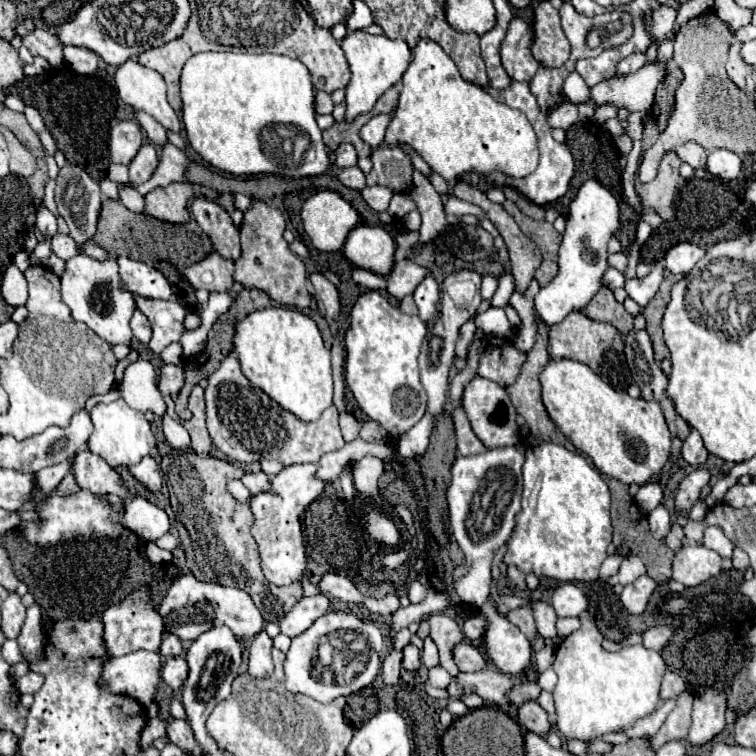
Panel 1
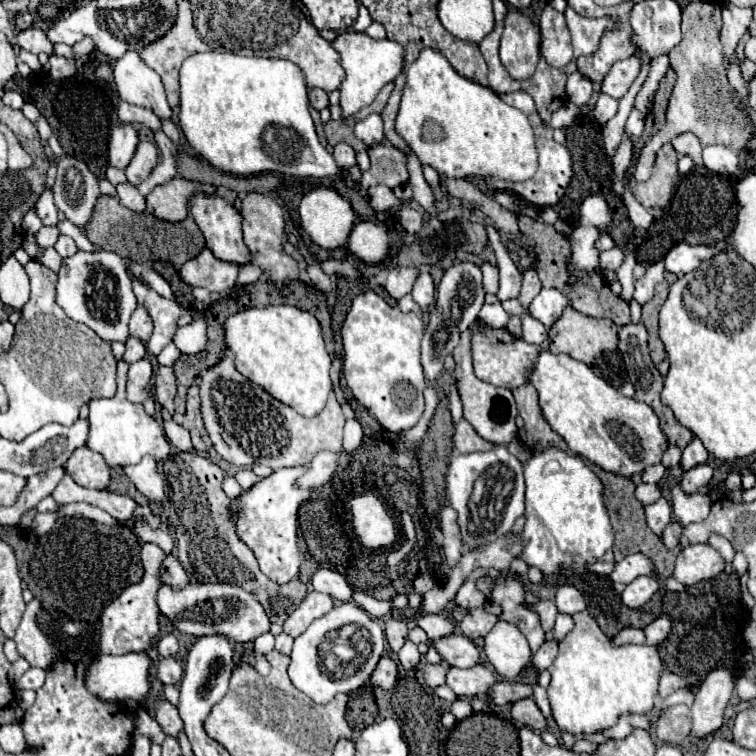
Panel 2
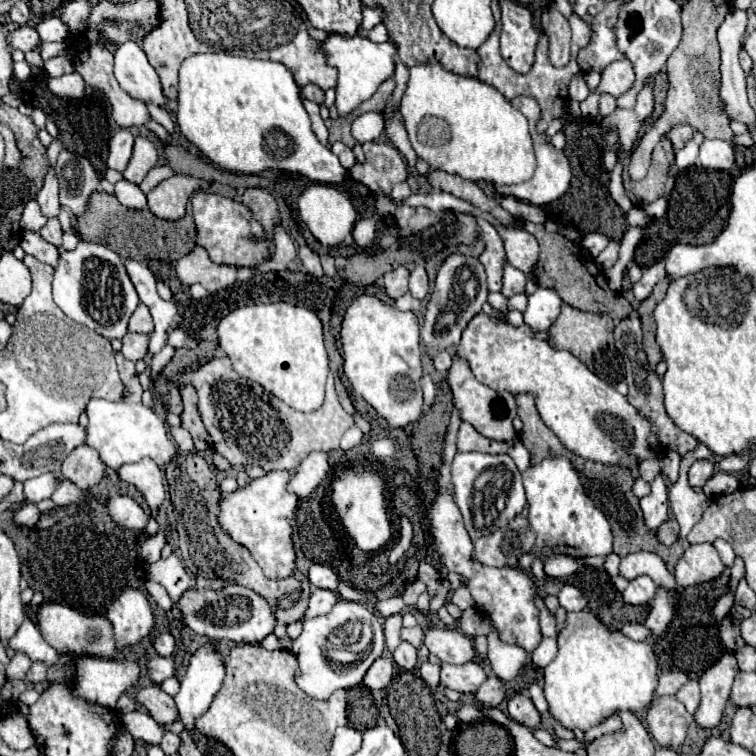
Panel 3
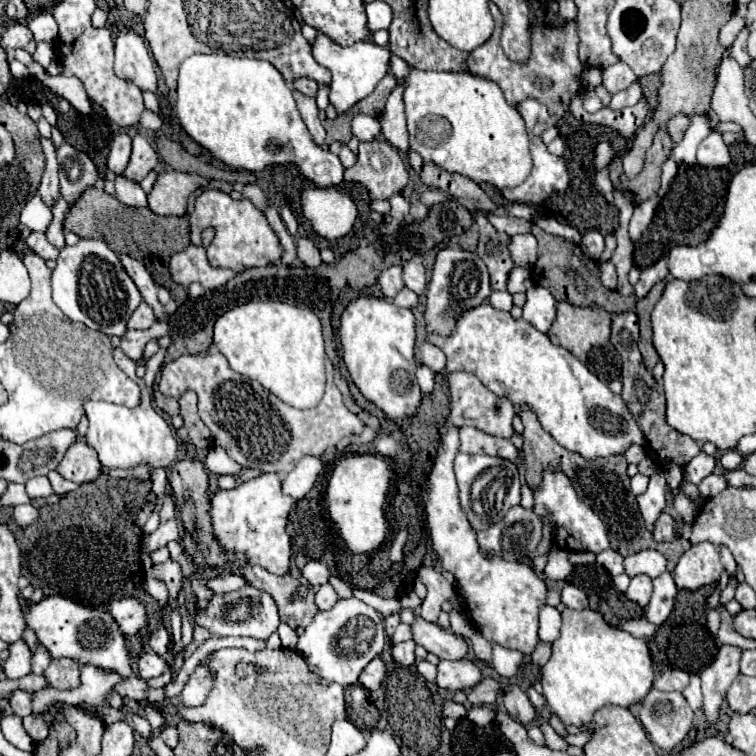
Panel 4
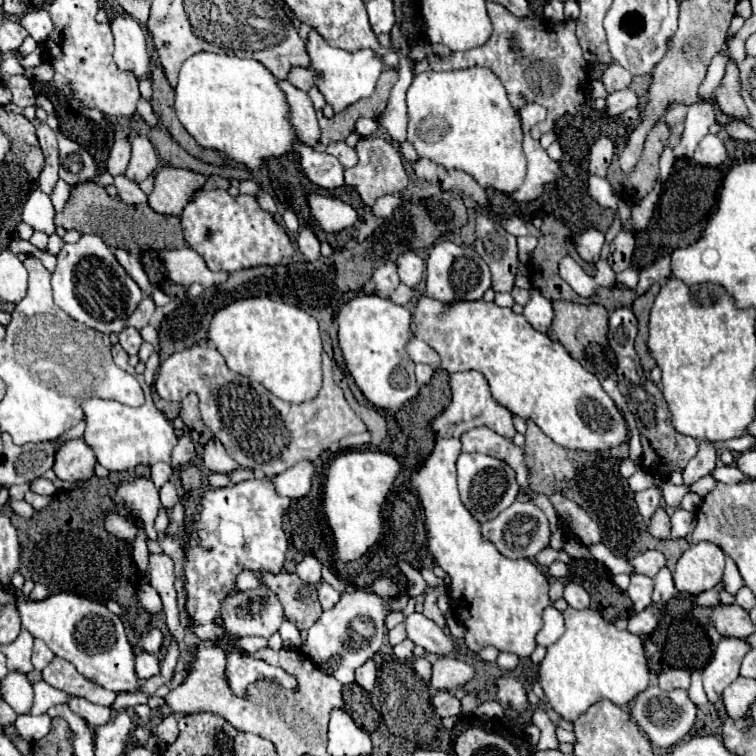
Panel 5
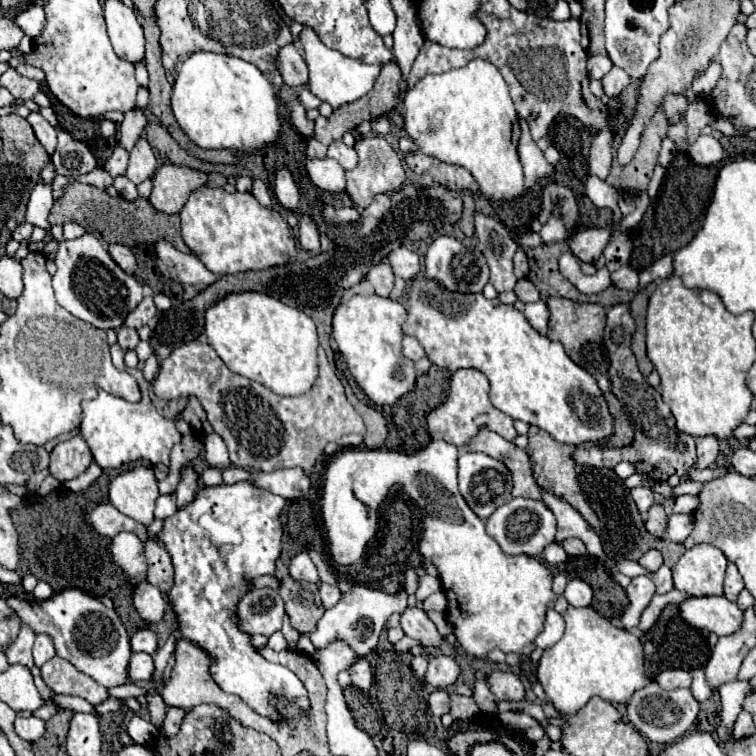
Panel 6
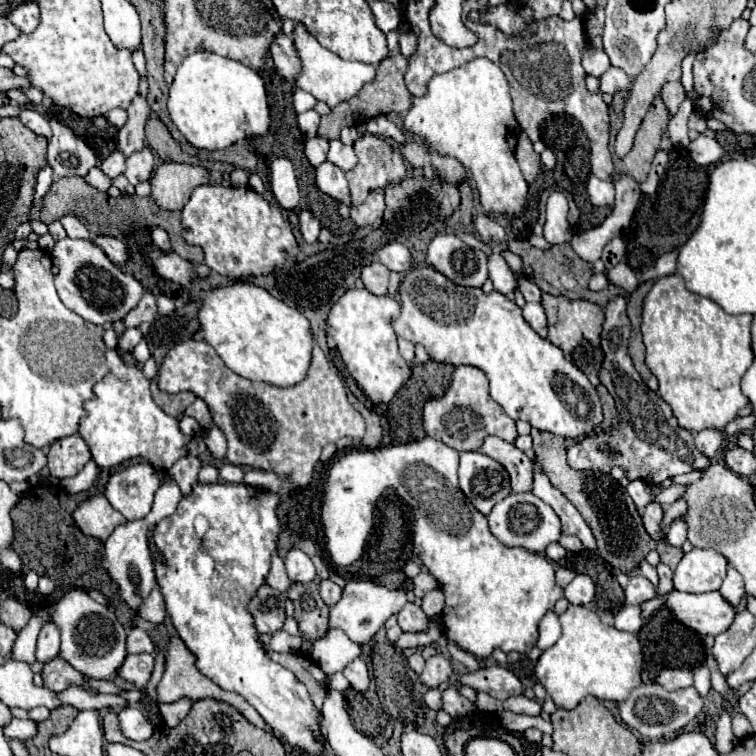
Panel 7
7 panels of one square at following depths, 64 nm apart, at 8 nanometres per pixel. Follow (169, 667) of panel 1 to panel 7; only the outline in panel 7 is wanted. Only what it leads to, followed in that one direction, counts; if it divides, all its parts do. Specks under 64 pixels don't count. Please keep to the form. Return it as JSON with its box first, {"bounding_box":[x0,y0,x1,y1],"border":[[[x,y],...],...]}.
{"bounding_box":[120,654,154,690],"border":[[[128,654],[124,666],[120,668],[120,676],[126,682],[132,682],[138,690],[144,690],[146,682],[150,680],[152,668],[154,668],[154,658],[150,654]]]}

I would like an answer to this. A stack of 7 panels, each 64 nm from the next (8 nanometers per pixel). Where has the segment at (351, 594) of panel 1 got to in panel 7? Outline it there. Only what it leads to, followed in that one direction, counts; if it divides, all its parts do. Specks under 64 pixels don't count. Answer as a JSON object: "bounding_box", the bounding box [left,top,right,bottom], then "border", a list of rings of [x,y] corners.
{"bounding_box":[284,548,316,582],"border":[[[292,548],[284,564],[286,564],[288,578],[292,582],[312,582],[316,578],[316,568],[312,560],[300,548]]]}

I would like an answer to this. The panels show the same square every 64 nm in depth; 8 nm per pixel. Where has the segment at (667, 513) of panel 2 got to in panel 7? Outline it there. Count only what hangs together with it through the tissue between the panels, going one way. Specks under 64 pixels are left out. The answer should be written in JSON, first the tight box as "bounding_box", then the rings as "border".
{"bounding_box":[626,480,652,512],"border":[[[632,480],[626,486],[626,490],[632,496],[632,500],[634,500],[634,504],[638,506],[640,512],[652,502],[652,486],[648,482],[644,482],[644,480]]]}

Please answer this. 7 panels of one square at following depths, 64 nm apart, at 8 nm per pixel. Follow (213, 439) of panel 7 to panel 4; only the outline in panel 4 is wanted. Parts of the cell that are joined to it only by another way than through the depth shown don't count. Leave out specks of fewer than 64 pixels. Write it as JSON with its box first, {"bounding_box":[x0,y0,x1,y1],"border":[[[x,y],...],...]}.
{"bounding_box":[206,446,240,476],"border":[[[210,446],[206,456],[206,468],[214,474],[230,474],[236,476],[240,472],[240,466],[228,458],[228,454],[220,446]]]}

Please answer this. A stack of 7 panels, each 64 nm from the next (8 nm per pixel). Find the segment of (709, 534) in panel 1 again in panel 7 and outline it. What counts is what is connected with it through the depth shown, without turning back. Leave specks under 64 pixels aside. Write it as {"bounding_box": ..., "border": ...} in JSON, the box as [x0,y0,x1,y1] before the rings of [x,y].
{"bounding_box":[720,568,744,606],"border":[[[728,568],[728,576],[724,578],[722,582],[722,588],[720,588],[720,594],[732,604],[732,606],[738,606],[740,598],[744,596],[744,580],[742,576],[736,572],[736,568]]]}

